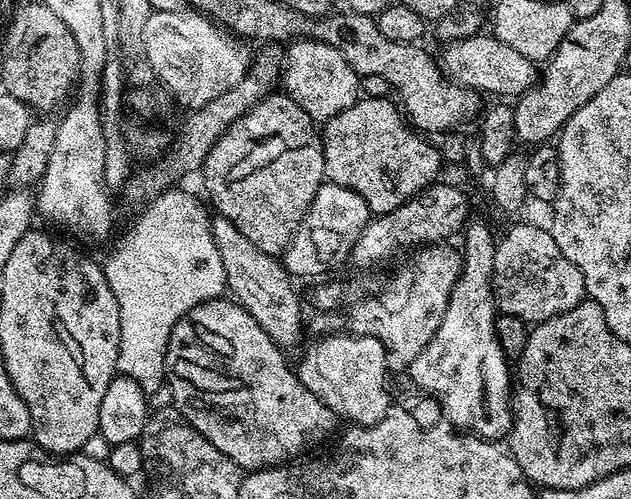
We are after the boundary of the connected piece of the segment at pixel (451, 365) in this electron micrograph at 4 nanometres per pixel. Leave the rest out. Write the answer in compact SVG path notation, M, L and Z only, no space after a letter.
M471 218L465 224L466 240L460 246L462 272L452 285L452 293L448 297L448 305L444 309L444 317L440 321L440 329L432 333L432 341L420 349L416 361L408 368L408 376L422 391L438 398L442 411L446 414L445 422L451 428L462 433L469 433L481 439L502 441L509 436L512 416L512 367L508 356L500 349L500 341L496 341L496 308L494 306L494 262L496 261L496 235L490 232L488 224L480 219Z

